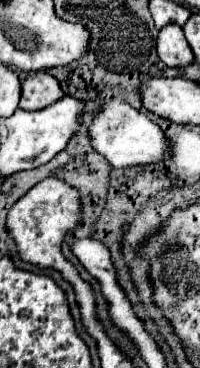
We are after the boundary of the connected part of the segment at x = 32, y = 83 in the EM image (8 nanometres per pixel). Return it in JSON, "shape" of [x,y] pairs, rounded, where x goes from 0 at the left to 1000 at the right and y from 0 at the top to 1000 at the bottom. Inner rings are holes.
{"shape":[[[180,196],[140,207],[110,228],[110,299],[200,299],[320,266],[320,245],[300,245],[300,223],[230,196]]]}

